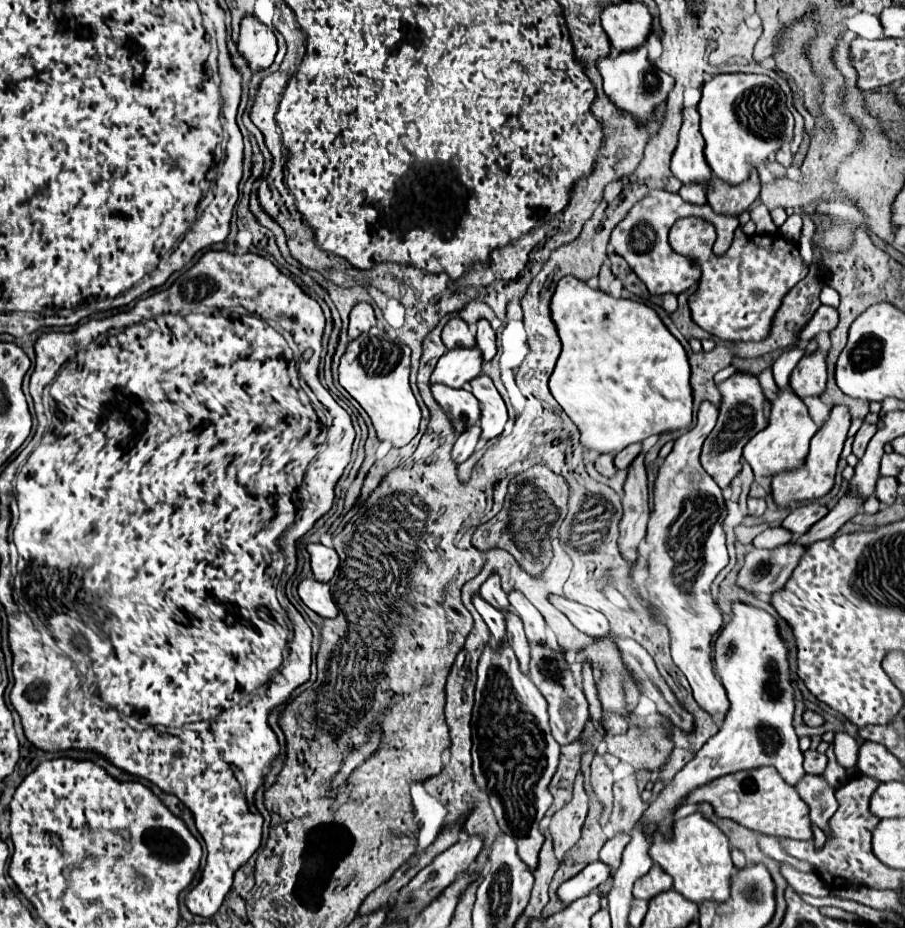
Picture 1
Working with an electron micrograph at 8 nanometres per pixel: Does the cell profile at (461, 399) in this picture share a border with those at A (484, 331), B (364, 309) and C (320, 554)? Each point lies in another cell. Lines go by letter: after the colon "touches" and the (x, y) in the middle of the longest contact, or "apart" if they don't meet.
A: apart
B: apart
C: apart

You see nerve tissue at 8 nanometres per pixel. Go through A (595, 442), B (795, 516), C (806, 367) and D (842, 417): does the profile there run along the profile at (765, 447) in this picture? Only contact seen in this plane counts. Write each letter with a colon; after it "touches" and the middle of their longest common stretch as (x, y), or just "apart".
A: apart
B: apart
C: touches (794, 393)
D: touches (805, 457)

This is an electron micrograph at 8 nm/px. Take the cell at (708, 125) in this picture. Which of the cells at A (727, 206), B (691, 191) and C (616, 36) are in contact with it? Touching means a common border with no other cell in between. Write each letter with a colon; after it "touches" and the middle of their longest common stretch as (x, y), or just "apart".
A: touches (734, 184)
B: apart
C: apart

